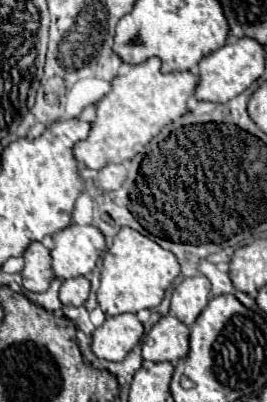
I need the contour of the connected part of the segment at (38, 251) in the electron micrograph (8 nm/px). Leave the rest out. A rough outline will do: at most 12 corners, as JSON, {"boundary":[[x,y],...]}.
{"boundary":[[34,242],[24,252],[22,286],[46,292],[54,278],[50,250]]}

